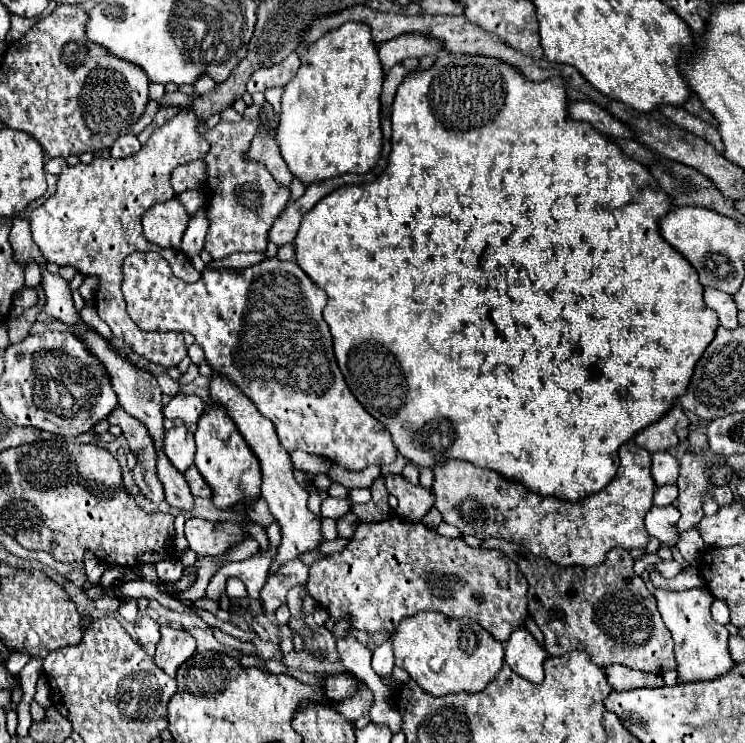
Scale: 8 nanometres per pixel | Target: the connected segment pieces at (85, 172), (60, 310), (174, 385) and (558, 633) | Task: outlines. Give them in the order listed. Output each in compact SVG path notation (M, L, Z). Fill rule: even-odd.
M181 112L173 120L159 126L141 150L129 158L95 158L91 164L67 166L61 170L55 194L31 212L31 232L41 254L59 266L75 266L85 276L99 276L99 288L95 292L95 308L101 320L111 328L113 336L129 344L139 356L145 356L165 368L177 366L187 348L183 336L177 332L143 332L125 310L121 292L123 260L131 252L157 252L163 254L175 272L185 282L195 282L199 272L191 266L191 260L181 250L157 248L147 244L141 234L141 216L157 202L167 202L175 196L171 188L173 168L203 160L209 150L209 142L197 132L199 118L193 112Z
M43 272L43 288L45 288L45 296L47 296L47 304L45 304L45 312L61 322L67 324L75 324L79 322L79 314L73 306L73 298L71 298L71 288L69 282L65 282L59 274L51 274L51 272Z
M161 374L161 376L157 376L157 382L159 382L163 394L169 394L169 396L177 396L177 394L181 394L181 384L179 384L177 380L173 380L169 374Z
M489 538L481 544L485 550L501 550L511 558L529 582L529 616L539 624L545 636L549 656L561 656L573 650L587 650L599 666L623 664L635 670L661 674L675 670L673 640L657 610L657 600L647 590L641 576L633 572L633 558L623 548L613 548L597 566L559 566L551 560L533 556L525 546Z

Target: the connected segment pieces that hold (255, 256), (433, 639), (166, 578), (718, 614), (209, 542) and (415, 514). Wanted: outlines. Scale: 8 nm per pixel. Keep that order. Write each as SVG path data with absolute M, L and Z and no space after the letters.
M249 252L249 254L231 254L223 260L213 260L209 266L221 268L221 266L231 266L231 268L243 268L243 266L253 266L255 262L263 262L267 256L263 252Z
M423 612L403 618L393 634L395 666L409 672L409 676L429 694L445 696L451 692L481 692L491 678L495 678L503 666L503 644L497 642L481 624L471 618L447 618L439 612Z
M171 560L171 562L159 562L155 566L157 576L163 582L177 582L183 576L183 564L179 560Z
M713 596L711 614L713 614L713 620L715 620L715 622L719 622L719 624L729 624L729 606L727 606L725 600Z
M189 518L185 522L185 538L197 556L219 556L243 542L245 532L233 522L211 522Z
M385 474L387 492L399 500L397 516L407 522L421 522L421 518L433 506L431 490L409 484L401 474Z

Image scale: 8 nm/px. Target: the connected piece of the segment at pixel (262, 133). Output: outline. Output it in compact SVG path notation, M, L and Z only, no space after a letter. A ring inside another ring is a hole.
M265 102L263 110L259 112L259 120L265 120L265 122L261 122L261 126L257 130L257 136L253 138L253 142L249 146L249 158L253 162L263 164L281 186L289 186L293 176L289 174L289 168L285 166L285 160L281 160L279 142L277 142L279 114L275 114L273 106L269 102Z

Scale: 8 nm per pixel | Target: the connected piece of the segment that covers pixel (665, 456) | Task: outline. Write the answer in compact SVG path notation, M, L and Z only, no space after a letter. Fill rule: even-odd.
M657 452L657 454L651 454L653 458L653 466L651 466L651 472L653 472L653 478L659 486L665 486L665 484L675 484L677 478L679 478L679 462L675 456L671 456L669 452Z

